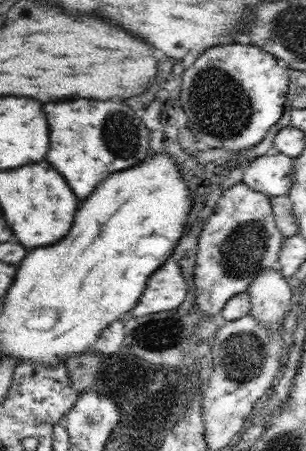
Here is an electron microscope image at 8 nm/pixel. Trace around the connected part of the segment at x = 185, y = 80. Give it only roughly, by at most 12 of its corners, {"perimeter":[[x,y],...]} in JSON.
{"perimeter":[[257,46],[205,50],[180,113],[205,148],[259,144],[289,69]]}

